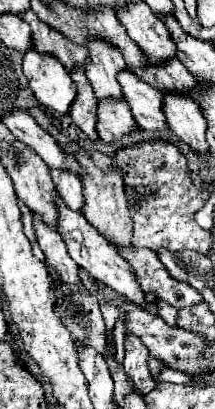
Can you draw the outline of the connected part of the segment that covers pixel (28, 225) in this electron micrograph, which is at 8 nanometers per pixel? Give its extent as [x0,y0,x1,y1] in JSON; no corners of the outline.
[18,199,37,243]

